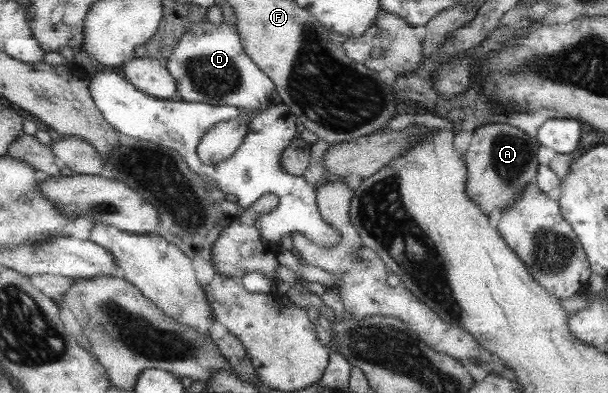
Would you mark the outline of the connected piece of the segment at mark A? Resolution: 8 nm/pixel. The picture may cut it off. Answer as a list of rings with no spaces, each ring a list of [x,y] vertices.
[[[485,123],[472,131],[472,139],[465,153],[465,166],[468,166],[468,178],[465,179],[465,194],[469,195],[473,204],[480,206],[480,209],[489,214],[493,208],[499,208],[500,212],[515,202],[523,188],[535,178],[537,174],[537,148],[540,143],[536,137],[528,136],[516,127],[507,123]]]

